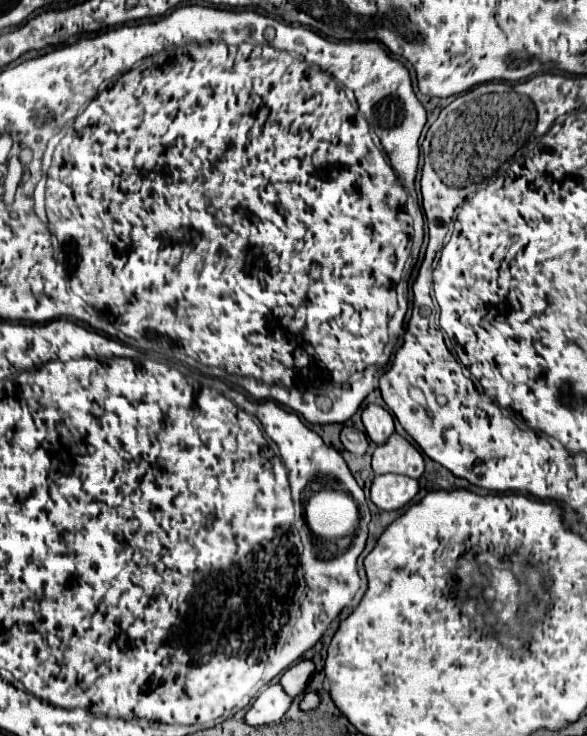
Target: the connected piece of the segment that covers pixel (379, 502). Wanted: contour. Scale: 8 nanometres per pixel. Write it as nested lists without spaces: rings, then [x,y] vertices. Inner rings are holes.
[[[382,474],[376,476],[372,482],[372,502],[380,510],[400,510],[404,508],[416,494],[420,486],[418,480],[408,478],[408,476],[398,476],[398,474]]]

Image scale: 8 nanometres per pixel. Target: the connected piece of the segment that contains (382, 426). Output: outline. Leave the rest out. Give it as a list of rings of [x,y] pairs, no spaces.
[[[376,404],[366,406],[366,410],[362,412],[362,422],[368,438],[376,444],[384,444],[394,434],[394,418],[382,406]]]

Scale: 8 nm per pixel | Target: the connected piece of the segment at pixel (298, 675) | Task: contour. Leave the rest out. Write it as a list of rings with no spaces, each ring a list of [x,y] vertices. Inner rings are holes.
[[[300,660],[296,664],[292,664],[284,676],[280,678],[280,684],[284,686],[284,690],[290,694],[290,696],[298,696],[298,694],[304,694],[304,690],[308,688],[308,682],[314,674],[314,662],[312,660]]]

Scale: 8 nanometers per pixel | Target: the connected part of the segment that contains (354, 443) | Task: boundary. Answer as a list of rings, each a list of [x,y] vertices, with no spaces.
[[[346,426],[340,434],[340,440],[342,440],[344,448],[348,452],[352,452],[354,456],[364,456],[368,450],[368,438],[360,430],[356,430],[354,426]]]

